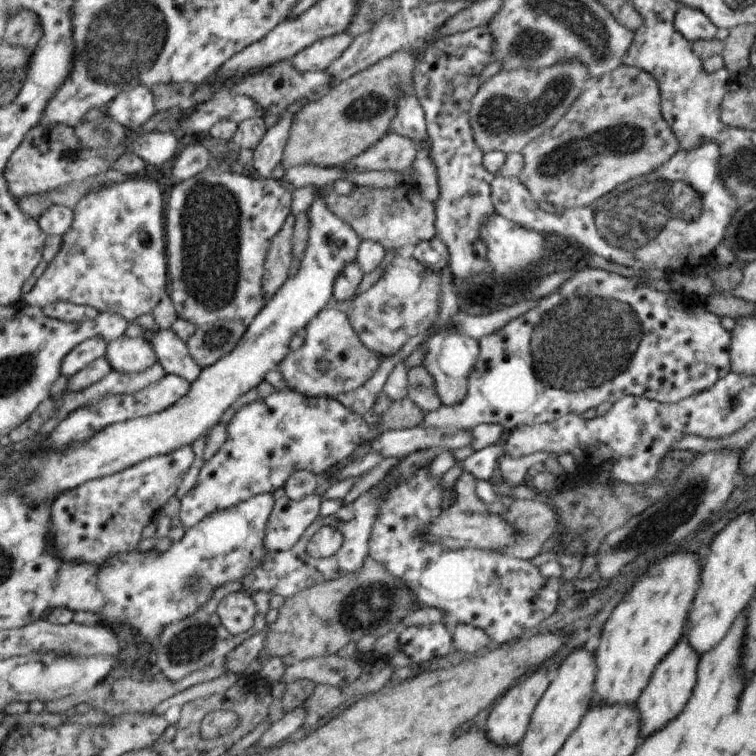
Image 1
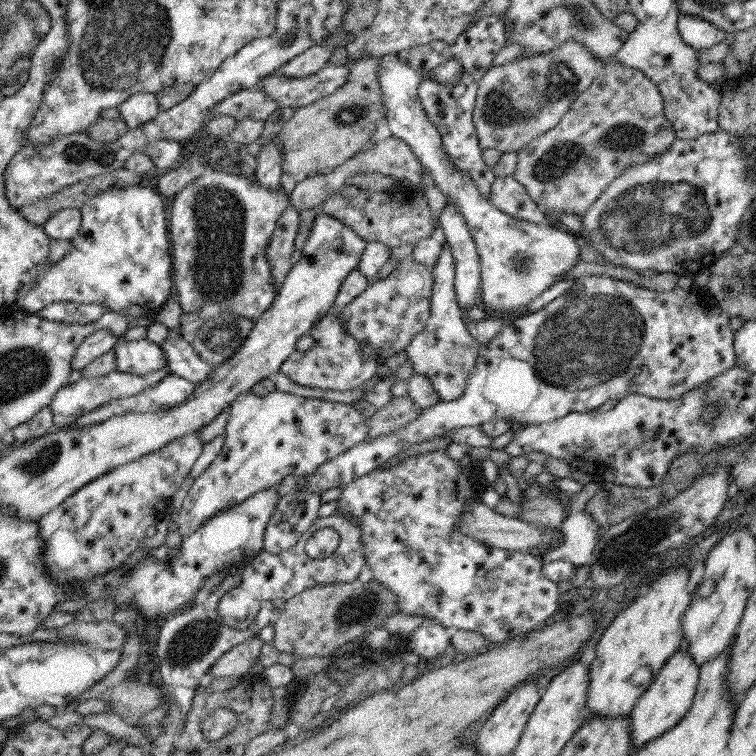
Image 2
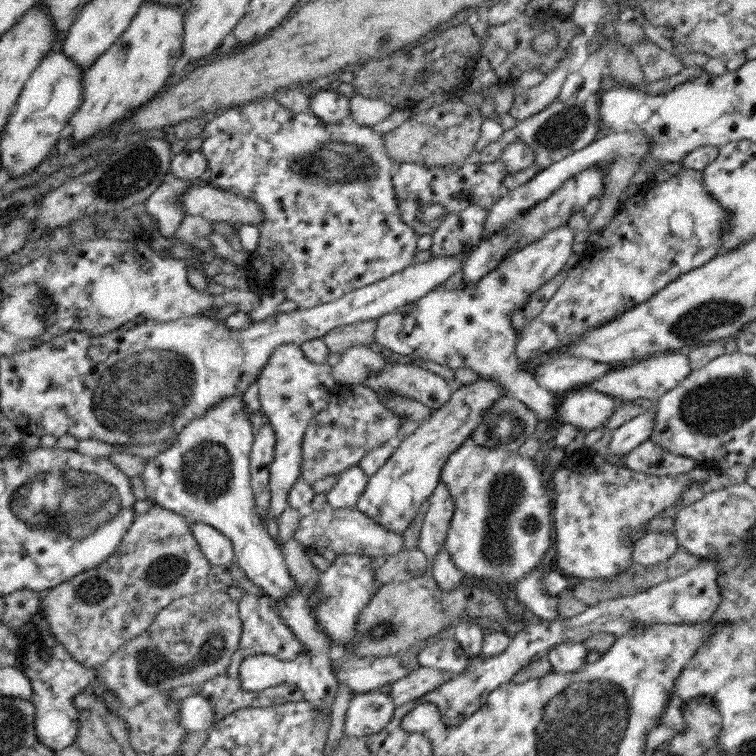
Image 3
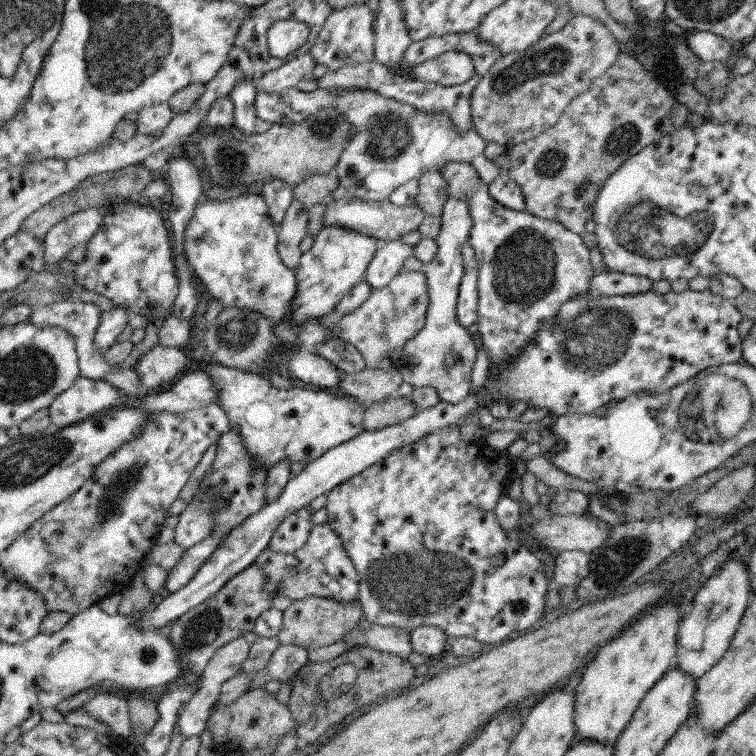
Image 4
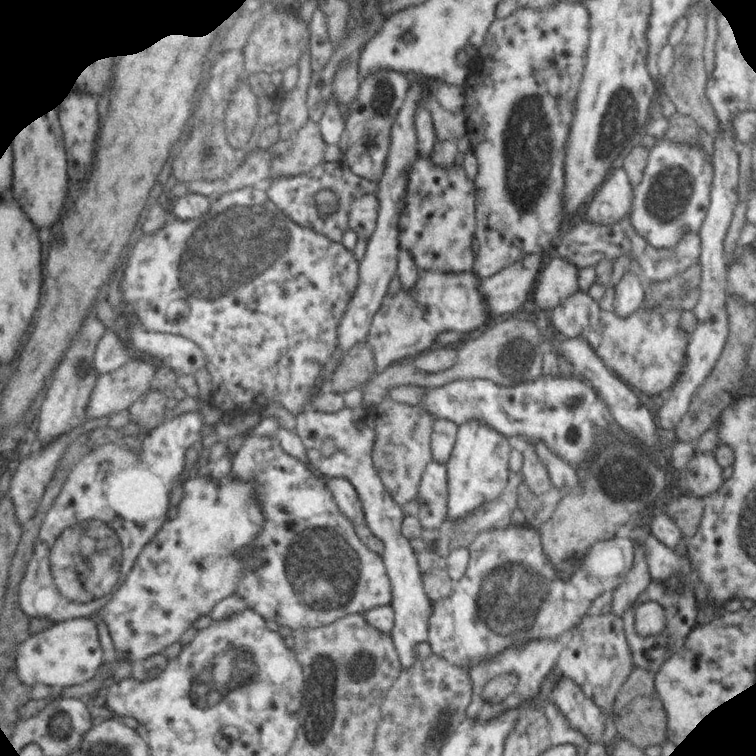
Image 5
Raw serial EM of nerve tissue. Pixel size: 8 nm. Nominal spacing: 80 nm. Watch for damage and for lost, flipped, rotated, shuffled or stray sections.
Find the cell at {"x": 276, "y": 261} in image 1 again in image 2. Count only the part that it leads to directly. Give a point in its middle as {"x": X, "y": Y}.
{"x": 282, "y": 246}

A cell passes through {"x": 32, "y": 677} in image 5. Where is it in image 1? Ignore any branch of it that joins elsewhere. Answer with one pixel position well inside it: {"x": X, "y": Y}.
{"x": 755, "y": 349}

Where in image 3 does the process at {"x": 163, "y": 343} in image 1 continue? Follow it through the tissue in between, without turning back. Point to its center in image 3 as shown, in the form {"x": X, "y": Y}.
{"x": 467, "y": 326}

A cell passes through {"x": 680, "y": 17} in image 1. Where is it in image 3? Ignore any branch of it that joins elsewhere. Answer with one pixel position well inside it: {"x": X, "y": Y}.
{"x": 8, "y": 680}

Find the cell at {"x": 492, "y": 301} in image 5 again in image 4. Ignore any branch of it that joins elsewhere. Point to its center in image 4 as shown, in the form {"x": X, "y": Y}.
{"x": 194, "y": 390}

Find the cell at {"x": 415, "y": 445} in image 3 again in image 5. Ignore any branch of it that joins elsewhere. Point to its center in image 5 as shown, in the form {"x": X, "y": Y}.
{"x": 476, "y": 472}

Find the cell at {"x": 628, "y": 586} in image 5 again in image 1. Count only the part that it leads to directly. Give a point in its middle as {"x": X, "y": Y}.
{"x": 318, "y": 58}

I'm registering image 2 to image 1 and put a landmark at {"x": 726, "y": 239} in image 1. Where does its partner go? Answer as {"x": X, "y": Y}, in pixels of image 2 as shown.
{"x": 726, "y": 239}

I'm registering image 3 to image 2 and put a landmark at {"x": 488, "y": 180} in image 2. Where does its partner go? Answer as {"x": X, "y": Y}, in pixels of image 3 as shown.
{"x": 232, "y": 560}

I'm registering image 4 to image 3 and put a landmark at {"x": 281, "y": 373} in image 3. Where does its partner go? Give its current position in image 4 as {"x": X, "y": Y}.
{"x": 455, "y": 370}

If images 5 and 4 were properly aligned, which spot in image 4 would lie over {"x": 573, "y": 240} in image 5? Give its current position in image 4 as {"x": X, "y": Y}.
{"x": 132, "y": 392}

